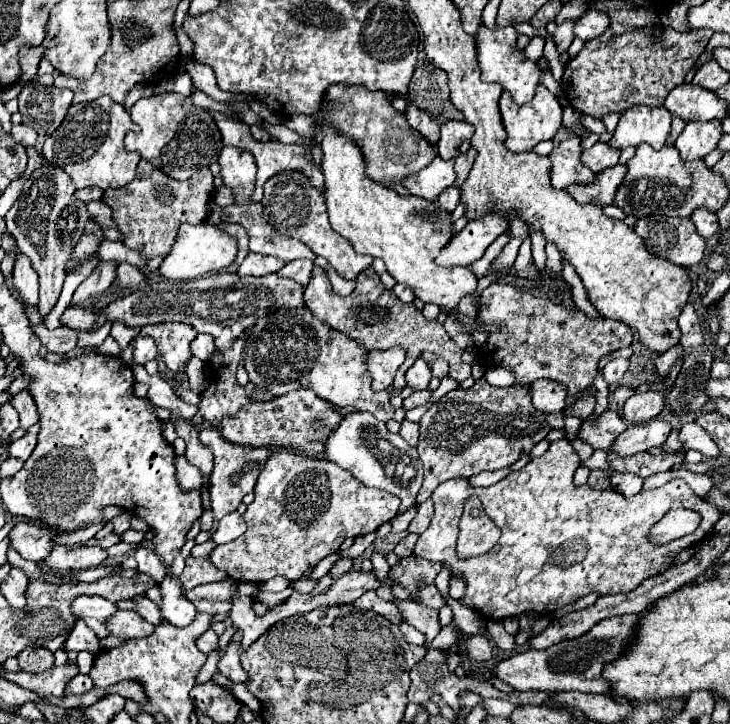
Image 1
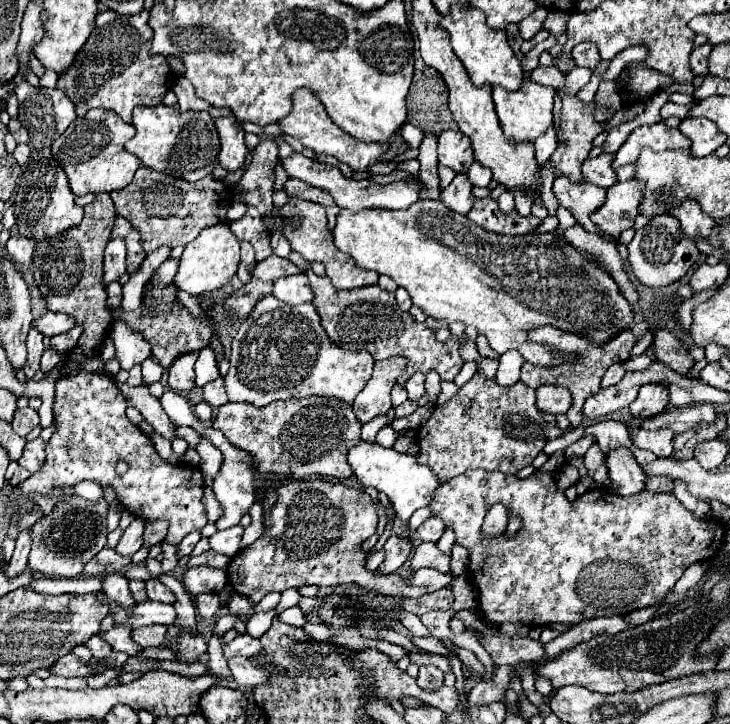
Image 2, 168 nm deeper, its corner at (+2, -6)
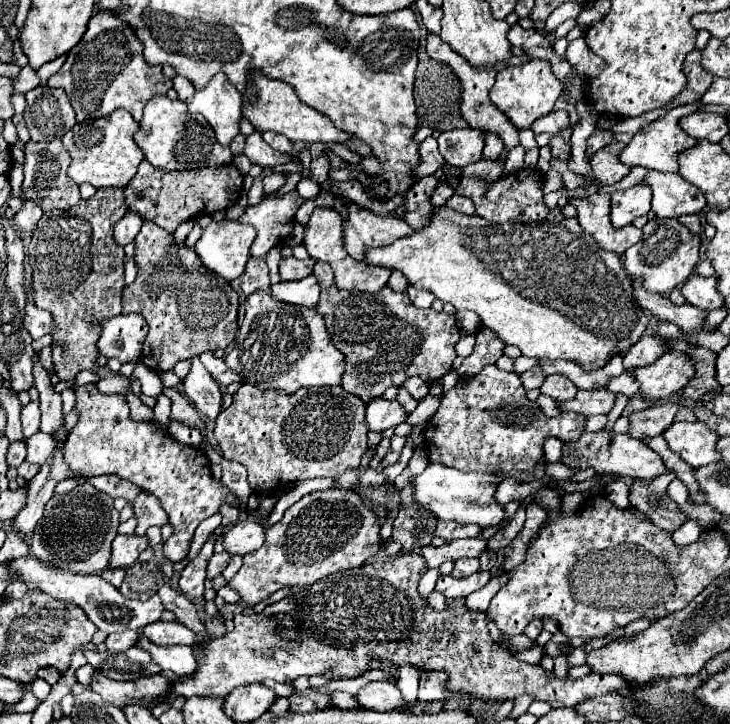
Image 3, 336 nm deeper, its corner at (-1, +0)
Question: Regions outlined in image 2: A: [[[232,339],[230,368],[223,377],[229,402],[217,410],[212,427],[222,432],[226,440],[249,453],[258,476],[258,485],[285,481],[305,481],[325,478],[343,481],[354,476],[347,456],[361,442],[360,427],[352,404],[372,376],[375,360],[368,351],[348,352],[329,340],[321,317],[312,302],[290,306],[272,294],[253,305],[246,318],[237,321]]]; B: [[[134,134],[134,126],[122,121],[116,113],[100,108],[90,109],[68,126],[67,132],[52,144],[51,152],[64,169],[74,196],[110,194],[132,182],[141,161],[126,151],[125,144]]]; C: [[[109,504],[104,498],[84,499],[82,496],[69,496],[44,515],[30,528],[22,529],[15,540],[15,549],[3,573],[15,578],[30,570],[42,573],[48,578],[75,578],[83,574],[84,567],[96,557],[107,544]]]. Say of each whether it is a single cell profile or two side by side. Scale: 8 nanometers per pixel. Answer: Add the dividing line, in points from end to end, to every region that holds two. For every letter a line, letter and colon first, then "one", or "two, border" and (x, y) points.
A: two, border (229, 402), (247, 401), (263, 406), (276, 399), (319, 395), (341, 398), (351, 404)
B: one
C: two, border (31, 529), (31, 544), (27, 557), (28, 569)

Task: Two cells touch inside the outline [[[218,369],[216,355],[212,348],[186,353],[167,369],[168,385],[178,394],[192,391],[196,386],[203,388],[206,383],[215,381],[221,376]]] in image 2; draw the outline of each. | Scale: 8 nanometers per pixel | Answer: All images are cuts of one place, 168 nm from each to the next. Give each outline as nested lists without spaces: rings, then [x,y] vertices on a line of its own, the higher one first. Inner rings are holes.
[[[202,348],[199,351],[198,360],[195,363],[195,383],[203,388],[206,383],[215,381],[220,377],[216,361],[216,355],[212,348]]]
[[[199,352],[186,353],[175,364],[168,368],[168,385],[173,391],[189,392],[196,387],[195,383],[195,363],[198,360]]]

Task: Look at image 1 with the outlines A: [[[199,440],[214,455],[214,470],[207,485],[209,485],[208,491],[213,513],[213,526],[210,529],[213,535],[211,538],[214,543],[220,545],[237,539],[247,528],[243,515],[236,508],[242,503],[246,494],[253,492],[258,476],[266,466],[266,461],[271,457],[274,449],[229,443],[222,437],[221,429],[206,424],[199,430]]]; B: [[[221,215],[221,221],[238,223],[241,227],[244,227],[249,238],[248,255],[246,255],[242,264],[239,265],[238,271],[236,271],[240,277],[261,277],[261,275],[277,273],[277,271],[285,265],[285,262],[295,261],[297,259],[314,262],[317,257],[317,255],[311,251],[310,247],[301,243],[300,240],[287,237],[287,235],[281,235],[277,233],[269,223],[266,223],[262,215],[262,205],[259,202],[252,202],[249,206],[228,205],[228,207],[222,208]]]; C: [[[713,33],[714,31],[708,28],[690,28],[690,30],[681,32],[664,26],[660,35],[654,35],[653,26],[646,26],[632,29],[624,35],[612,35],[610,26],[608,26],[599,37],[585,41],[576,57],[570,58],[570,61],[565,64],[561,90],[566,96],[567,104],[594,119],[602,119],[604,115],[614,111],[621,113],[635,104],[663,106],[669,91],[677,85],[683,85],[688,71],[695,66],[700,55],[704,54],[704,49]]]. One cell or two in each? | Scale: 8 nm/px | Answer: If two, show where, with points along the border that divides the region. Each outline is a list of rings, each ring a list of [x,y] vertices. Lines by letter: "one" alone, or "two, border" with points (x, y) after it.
A: two, border (236, 511), (231, 510), (224, 514), (217, 521), (213, 532)
B: two, border (249, 252), (253, 251), (259, 254), (271, 255), (285, 261)
C: one

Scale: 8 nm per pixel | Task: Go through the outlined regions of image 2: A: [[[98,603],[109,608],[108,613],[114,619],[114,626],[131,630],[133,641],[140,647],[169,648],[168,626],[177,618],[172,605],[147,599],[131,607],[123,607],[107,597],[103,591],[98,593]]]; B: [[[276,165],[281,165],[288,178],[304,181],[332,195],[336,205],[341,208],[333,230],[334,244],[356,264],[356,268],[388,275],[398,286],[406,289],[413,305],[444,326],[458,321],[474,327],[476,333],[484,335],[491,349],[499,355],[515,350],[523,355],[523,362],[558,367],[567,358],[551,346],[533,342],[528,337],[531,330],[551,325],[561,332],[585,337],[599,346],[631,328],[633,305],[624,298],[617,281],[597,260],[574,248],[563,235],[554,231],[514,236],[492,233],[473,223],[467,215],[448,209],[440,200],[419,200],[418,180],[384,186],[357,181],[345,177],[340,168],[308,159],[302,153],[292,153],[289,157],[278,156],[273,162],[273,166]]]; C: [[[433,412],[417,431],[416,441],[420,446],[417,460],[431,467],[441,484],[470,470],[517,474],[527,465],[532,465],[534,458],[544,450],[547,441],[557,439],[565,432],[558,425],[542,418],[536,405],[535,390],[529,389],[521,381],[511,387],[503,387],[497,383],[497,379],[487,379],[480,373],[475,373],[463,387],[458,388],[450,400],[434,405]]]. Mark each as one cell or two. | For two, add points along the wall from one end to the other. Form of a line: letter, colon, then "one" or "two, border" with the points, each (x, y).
A: two, border (166, 627), (162, 624), (147, 624), (131, 630)
B: two, border (418, 200), (403, 209), (365, 208), (362, 211), (353, 212), (341, 208)
C: one

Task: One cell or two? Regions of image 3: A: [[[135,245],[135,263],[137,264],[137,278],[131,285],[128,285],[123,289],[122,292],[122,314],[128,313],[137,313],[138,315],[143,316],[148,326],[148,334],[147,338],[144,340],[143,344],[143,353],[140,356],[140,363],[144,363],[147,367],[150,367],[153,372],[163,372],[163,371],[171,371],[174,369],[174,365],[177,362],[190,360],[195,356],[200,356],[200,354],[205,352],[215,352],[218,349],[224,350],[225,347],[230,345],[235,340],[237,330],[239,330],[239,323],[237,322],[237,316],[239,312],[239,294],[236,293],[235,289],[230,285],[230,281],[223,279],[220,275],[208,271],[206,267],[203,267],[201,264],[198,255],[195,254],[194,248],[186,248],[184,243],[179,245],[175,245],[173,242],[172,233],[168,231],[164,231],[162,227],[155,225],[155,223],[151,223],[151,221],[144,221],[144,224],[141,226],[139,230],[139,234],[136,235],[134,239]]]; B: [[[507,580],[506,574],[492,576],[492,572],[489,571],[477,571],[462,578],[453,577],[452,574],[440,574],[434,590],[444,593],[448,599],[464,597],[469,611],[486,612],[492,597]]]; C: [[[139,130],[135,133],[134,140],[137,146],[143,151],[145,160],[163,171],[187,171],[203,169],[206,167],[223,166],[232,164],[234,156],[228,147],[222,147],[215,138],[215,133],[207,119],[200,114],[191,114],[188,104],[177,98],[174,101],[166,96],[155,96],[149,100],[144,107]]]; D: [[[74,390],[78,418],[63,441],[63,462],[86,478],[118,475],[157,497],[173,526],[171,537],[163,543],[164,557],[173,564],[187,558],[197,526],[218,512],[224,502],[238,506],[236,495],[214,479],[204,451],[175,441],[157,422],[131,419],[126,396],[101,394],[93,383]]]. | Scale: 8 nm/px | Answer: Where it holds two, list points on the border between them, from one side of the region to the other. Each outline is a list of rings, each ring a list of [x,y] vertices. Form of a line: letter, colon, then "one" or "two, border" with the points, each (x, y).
A: one
B: two, border (491, 575), (481, 588), (473, 590), (464, 598)
C: one
D: one

